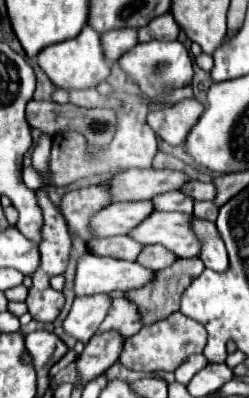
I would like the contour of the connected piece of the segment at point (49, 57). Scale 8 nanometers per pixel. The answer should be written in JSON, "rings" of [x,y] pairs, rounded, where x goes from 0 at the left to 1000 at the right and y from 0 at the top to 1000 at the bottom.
{"rings":[[[337,68],[329,83],[297,98],[217,108],[169,123],[153,133],[153,163],[177,173],[201,204],[249,224],[361,224],[418,204],[426,188],[442,188],[442,158],[418,148],[402,83],[378,78],[369,68]]]}

